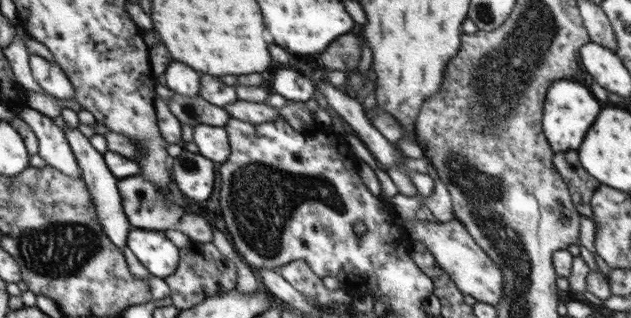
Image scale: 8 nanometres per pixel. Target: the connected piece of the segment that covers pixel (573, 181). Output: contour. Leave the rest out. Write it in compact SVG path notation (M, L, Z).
M576 151L555 153L553 164L556 166L562 180L566 182L571 193L571 200L578 213L594 221L591 199L596 188L601 183L582 169L582 164Z

